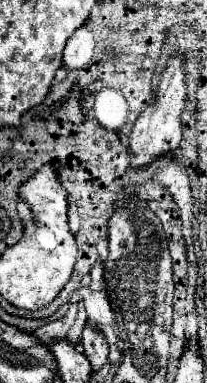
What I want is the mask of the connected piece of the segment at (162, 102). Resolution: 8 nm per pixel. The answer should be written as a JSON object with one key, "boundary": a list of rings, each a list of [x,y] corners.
{"boundary":[[[173,57],[163,71],[163,77],[159,81],[159,91],[155,101],[141,113],[137,119],[131,135],[129,135],[129,153],[131,153],[131,165],[133,169],[147,167],[151,161],[175,151],[181,143],[181,131],[183,125],[179,121],[179,115],[183,111],[183,103],[187,99],[187,89],[185,89],[185,73],[183,73],[183,61],[179,57]]]}

